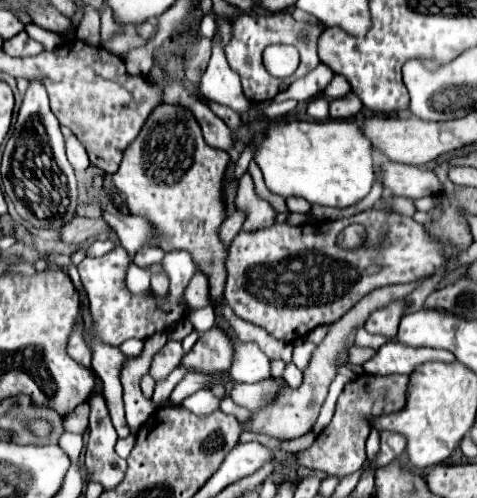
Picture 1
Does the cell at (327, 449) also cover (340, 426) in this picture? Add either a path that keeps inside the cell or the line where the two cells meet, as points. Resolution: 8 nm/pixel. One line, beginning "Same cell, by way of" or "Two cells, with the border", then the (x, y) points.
Same cell, by way of (333, 438)

